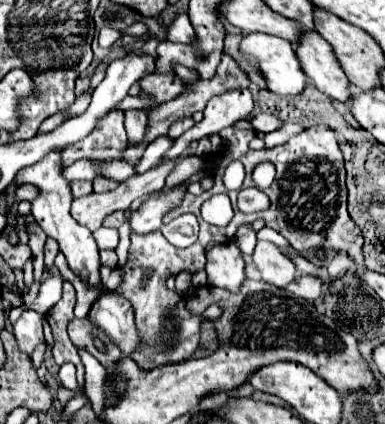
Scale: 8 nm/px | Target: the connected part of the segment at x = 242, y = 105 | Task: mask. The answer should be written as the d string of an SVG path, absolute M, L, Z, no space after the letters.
M234 88L234 92L224 92L212 98L204 110L204 120L194 124L180 138L176 138L162 160L176 160L190 142L200 140L208 134L218 134L222 128L234 126L252 112L252 106L252 94L248 88Z

